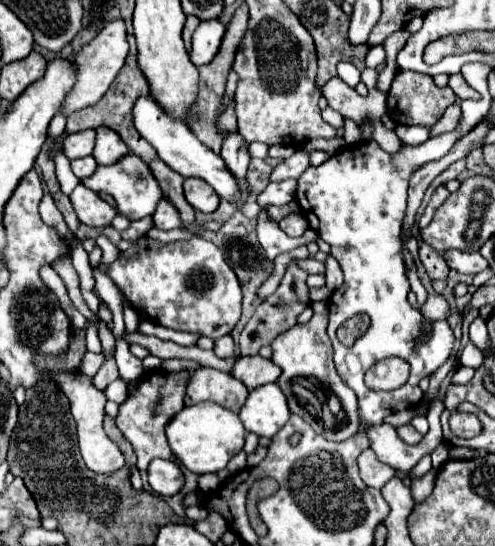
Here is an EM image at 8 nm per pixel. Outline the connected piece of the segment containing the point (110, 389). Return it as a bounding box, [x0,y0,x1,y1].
[104,378,128,405]

